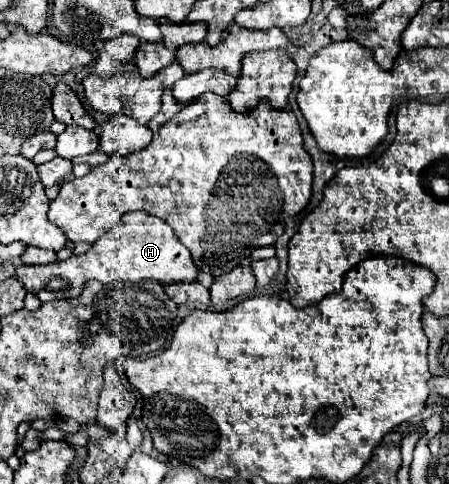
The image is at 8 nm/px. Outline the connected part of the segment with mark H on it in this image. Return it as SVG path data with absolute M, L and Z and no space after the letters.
M146 212L124 214L106 234L102 234L88 252L72 256L68 260L58 260L44 266L20 266L16 278L26 286L28 292L36 294L40 302L74 298L82 294L88 280L108 282L140 282L156 280L160 284L192 282L196 280L198 268L190 258L186 246L180 244L174 230L160 218Z

